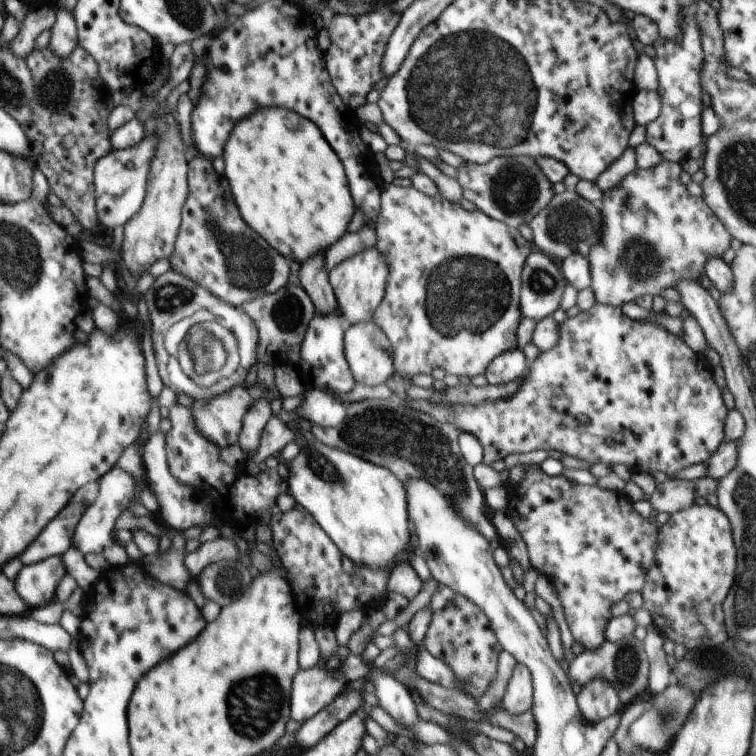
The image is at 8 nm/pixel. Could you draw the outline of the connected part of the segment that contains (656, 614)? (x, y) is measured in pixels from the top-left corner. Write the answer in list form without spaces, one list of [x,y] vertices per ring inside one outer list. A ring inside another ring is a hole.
[[[693,504],[686,510],[671,514],[668,522],[658,529],[658,548],[654,566],[646,574],[646,584],[641,590],[643,606],[650,613],[650,622],[662,630],[666,638],[687,649],[719,645],[728,640],[723,602],[736,578],[736,545],[729,518],[712,505]]]

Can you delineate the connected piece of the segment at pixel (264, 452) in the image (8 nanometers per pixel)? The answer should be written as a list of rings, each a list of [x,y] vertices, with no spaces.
[[[270,417],[270,420],[268,420],[264,427],[260,446],[258,446],[258,450],[256,450],[256,454],[254,454],[252,460],[260,464],[270,456],[276,457],[278,452],[280,452],[288,442],[295,442],[294,440],[296,440],[297,436],[298,434],[290,430],[287,423],[283,422],[280,418]]]

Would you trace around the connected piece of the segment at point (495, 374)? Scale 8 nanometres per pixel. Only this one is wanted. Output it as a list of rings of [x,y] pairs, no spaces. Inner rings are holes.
[[[522,349],[507,350],[490,362],[485,377],[489,385],[503,385],[525,376],[529,365]]]

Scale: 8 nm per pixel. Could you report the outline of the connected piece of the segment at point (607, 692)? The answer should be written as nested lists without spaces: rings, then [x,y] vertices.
[[[594,678],[592,682],[583,685],[576,700],[582,716],[589,723],[606,720],[622,708],[616,687],[602,678]]]

